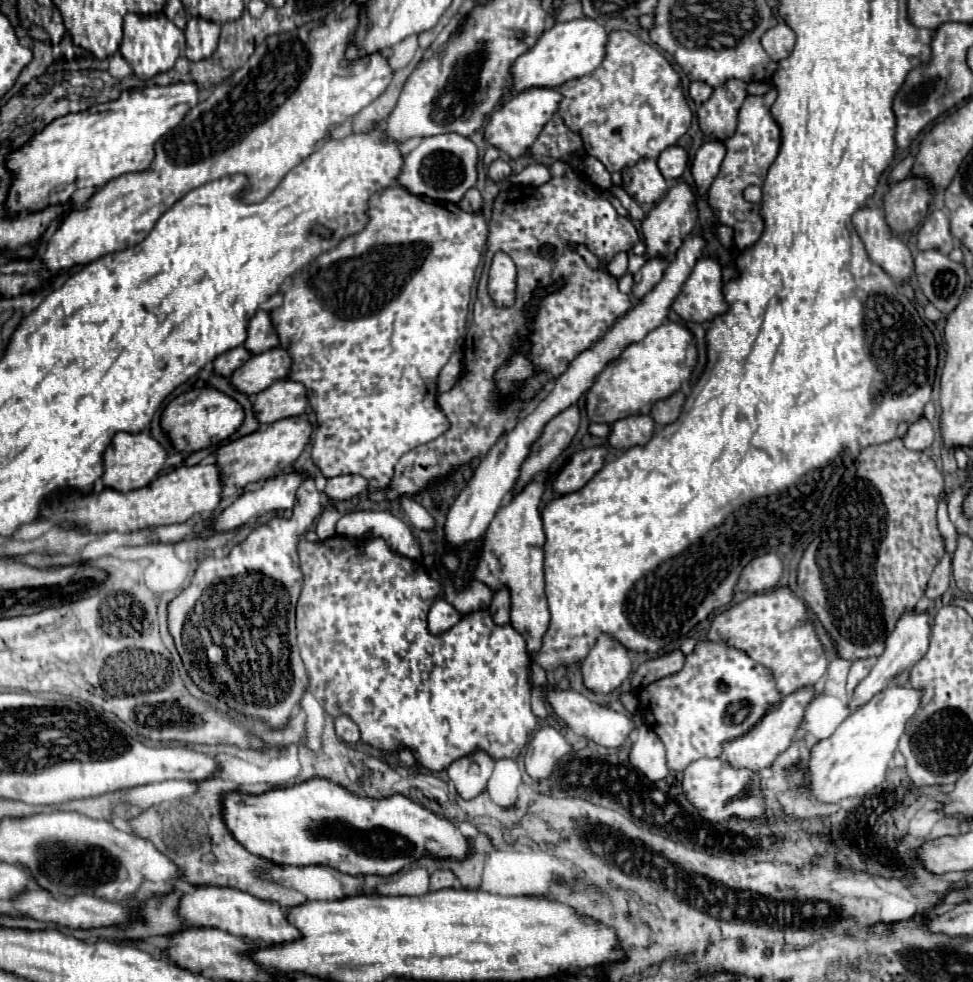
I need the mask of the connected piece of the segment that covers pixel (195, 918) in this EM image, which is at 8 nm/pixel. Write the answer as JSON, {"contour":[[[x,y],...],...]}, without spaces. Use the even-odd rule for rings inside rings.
{"contour":[[[201,885],[191,895],[185,893],[179,901],[177,915],[189,927],[217,927],[231,935],[245,937],[249,941],[257,941],[257,943],[265,943],[265,945],[295,941],[297,937],[301,937],[301,933],[297,933],[297,929],[293,925],[289,925],[285,911],[279,905],[265,903],[249,893],[241,893],[239,889],[229,889],[229,887]]]}

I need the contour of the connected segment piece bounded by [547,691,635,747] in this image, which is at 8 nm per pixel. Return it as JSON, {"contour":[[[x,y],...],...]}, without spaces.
{"contour":[[[553,691],[547,695],[549,703],[553,705],[555,713],[569,725],[569,729],[577,735],[585,735],[587,739],[595,741],[597,745],[603,745],[603,747],[619,747],[627,735],[635,729],[635,721],[633,717],[625,715],[625,713],[617,713],[609,707],[603,707],[603,705],[597,705],[593,701],[589,701],[585,695],[577,693],[577,691]]]}

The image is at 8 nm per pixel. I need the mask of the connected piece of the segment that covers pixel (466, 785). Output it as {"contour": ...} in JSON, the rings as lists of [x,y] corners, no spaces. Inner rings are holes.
{"contour":[[[473,751],[447,767],[449,779],[453,781],[457,793],[463,799],[477,797],[485,787],[493,773],[493,757],[485,751]]]}

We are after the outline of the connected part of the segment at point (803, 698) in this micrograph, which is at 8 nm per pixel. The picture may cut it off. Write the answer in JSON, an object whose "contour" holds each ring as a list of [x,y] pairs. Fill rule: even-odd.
{"contour":[[[805,687],[805,689],[799,689],[797,693],[791,693],[789,697],[783,697],[773,709],[769,709],[769,713],[765,713],[765,717],[749,733],[745,733],[733,741],[727,741],[723,745],[719,759],[729,763],[733,769],[761,771],[761,769],[769,767],[793,743],[793,733],[797,731],[801,717],[805,713],[805,707],[811,701],[813,701],[813,687]]]}

